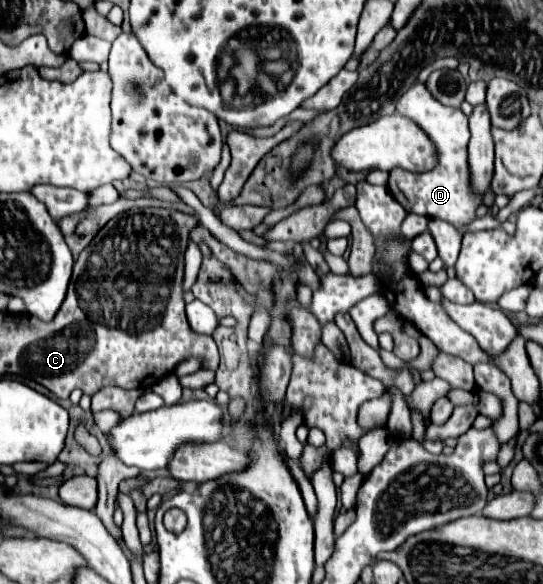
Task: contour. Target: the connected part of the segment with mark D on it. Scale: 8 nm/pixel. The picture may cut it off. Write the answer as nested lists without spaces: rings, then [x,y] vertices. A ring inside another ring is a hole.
[[[415,83],[407,89],[397,103],[397,113],[413,119],[423,127],[423,131],[431,137],[437,147],[439,163],[427,173],[413,173],[405,169],[389,171],[389,191],[403,205],[407,213],[425,215],[429,219],[443,219],[453,227],[469,225],[475,219],[475,211],[483,205],[483,197],[471,189],[471,173],[467,161],[467,143],[469,143],[469,127],[467,115],[461,109],[441,105],[425,87],[425,83]]]

